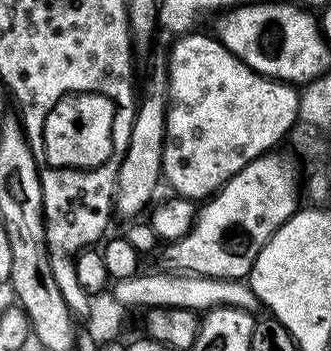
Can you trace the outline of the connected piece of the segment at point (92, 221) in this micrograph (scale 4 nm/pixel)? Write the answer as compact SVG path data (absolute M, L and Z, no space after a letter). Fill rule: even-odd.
M102 168L91 170L63 169L59 175L47 177L42 187L42 204L44 217L44 233L47 250L50 251L50 266L53 279L60 288L61 295L66 298L66 286L76 286L81 283L81 277L76 269L74 253L85 249L90 242L98 241L110 222L110 212L113 213L114 202L110 197L104 198L104 186L100 183L100 176L104 174ZM60 176L60 177L58 177ZM76 204L76 212L86 218L69 218ZM72 252L72 254L71 254Z

